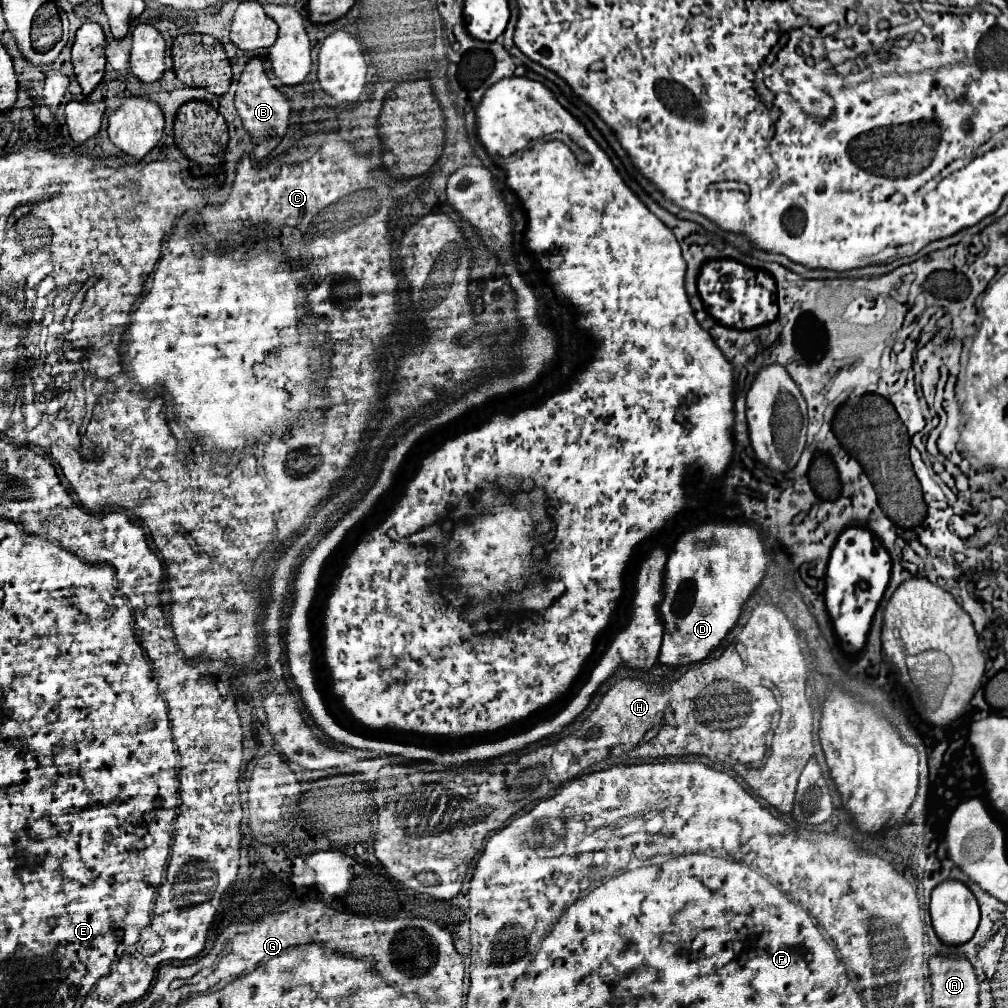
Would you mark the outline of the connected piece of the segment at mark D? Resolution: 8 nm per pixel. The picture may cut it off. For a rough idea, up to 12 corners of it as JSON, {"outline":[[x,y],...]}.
{"outline":[[752,523],[680,535],[664,569],[658,663],[704,661],[768,557]]}

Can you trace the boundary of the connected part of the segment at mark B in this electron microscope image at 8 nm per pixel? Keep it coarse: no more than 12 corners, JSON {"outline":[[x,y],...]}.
{"outline":[[250,59],[236,111],[260,161],[286,135],[290,101]]}

